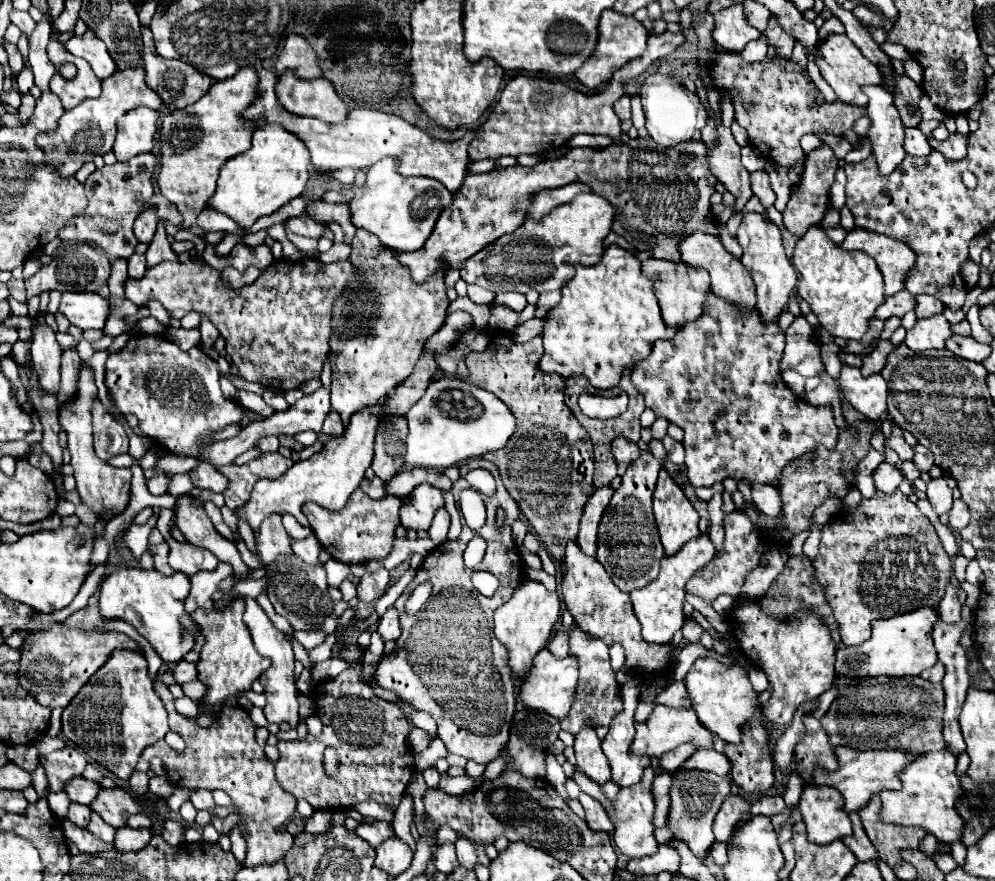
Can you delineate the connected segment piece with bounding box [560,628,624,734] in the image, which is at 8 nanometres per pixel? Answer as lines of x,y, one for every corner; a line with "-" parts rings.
576,628
570,632
570,654
578,656
580,680
578,680
578,688
576,688
576,700
574,700
568,716
560,722
562,730
576,734
584,726
592,726
592,728
596,728
600,724
610,726
614,716
622,712
624,704
622,704
622,696
618,690
618,682
614,678
614,670
610,666
608,646
600,638
594,638

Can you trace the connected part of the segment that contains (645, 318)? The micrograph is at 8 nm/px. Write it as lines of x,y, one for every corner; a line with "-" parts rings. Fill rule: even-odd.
608,246
602,254
602,260
594,266
578,266
574,278
564,284
562,300
550,310
550,320
544,326
544,356
538,362
540,370
548,374
560,374
562,378
584,376
596,388
618,386
628,364
638,364
644,360
656,340
668,340
676,334
676,328
664,324
652,286
654,282
640,270
640,260
634,258
630,250
620,246

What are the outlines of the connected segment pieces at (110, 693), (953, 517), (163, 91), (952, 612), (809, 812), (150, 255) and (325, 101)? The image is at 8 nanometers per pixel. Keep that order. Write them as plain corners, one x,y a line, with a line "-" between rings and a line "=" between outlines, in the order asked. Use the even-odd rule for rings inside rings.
114,650
62,712
62,734
120,780
130,778
140,752
166,732
168,712
154,690
144,654
136,650
=
954,500
948,514
950,514
950,528
956,532
960,532
962,528
966,528
966,524
970,524
970,508
966,506
964,500
=
142,26
142,40
144,40
144,52
142,52
142,58
144,58
144,70
146,70
146,84
150,88
156,90
156,94
170,106
176,106
176,108
184,108
196,100
200,100
210,84
212,84
212,78
198,72
194,66
190,64
182,64
180,60
166,60
162,58
160,54
156,54
156,48
154,48
154,40
152,40
152,32
148,26
=
948,584
946,586
946,594
940,600
940,618
944,622
958,622
960,620
960,600
958,600
958,586
956,584
=
806,784
798,806
806,822
808,840
814,844
830,844
852,832
852,822
844,812
844,798
834,788
=
164,220
158,222
158,232
154,234
154,240
150,242
150,248
146,250
146,260
148,260
148,266
160,264
164,260
178,262
178,254
170,248
170,242
168,242
168,236
166,236
=
284,70
278,78
278,100
280,104
298,116
318,118
322,122
344,122
350,108
336,94
330,80
302,80
292,70

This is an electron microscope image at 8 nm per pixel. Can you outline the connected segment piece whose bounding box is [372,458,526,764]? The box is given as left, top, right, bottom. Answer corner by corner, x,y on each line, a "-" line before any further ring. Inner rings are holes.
474,458
474,460
468,460
466,464
462,464
458,468
460,470
460,478
452,486
456,502
460,498
460,492
464,488
468,488
468,482
466,482
464,476
470,470
474,470
474,468
486,468
486,470
490,470
494,474
496,482
498,482
498,494
494,498
484,496
486,510
488,510
486,524
482,526
480,532
474,532
466,524
462,524
462,534
456,540
448,540
448,542
436,546
424,558
424,562
422,562
416,578
410,584
414,584
414,588
416,588
418,584
430,580
432,586
434,586
432,588
432,596
426,600
426,604
420,608
420,612
416,616
408,616
406,612
402,612
402,618
404,618
402,636
396,640
394,652
388,654
388,656
382,656
378,660
378,664
374,666
372,678
378,682
380,688
396,692
398,698
404,704
408,704
410,708
418,710
418,712
430,714
436,720
438,738
446,744
448,752
464,756
468,760
476,760
476,762
488,764
490,760
494,760
500,754
500,750
506,744
506,736
508,736
508,730
510,730
510,720
512,720
512,714
514,714
514,704
516,704
514,702
514,694
516,694
514,680
510,676
510,668
506,668
506,648
502,648
502,644
494,636
492,614
494,614
494,610
498,606
502,606
506,600
510,600
514,588
518,588
522,584
522,580
526,578
526,566
520,560
518,546
516,546
516,542
512,538
512,532
510,532
510,524
520,518
520,510
518,510
518,504
508,494
508,490
504,488
504,484
500,480
500,474
498,474
498,468
492,462
482,460
482,458
-
496,508
504,508
506,510
506,518
508,520
506,520
504,528
498,528
496,522
494,522
-
474,536
482,536
486,540
486,554
484,554
482,562
476,566
476,570
488,570
488,572
492,572
494,576
500,578
500,588
498,588
496,596
492,596
492,598
486,598
486,596
482,596
482,594
478,594
474,590
474,586
472,586
472,572
474,570
468,570
462,564
462,552
466,550
466,544

